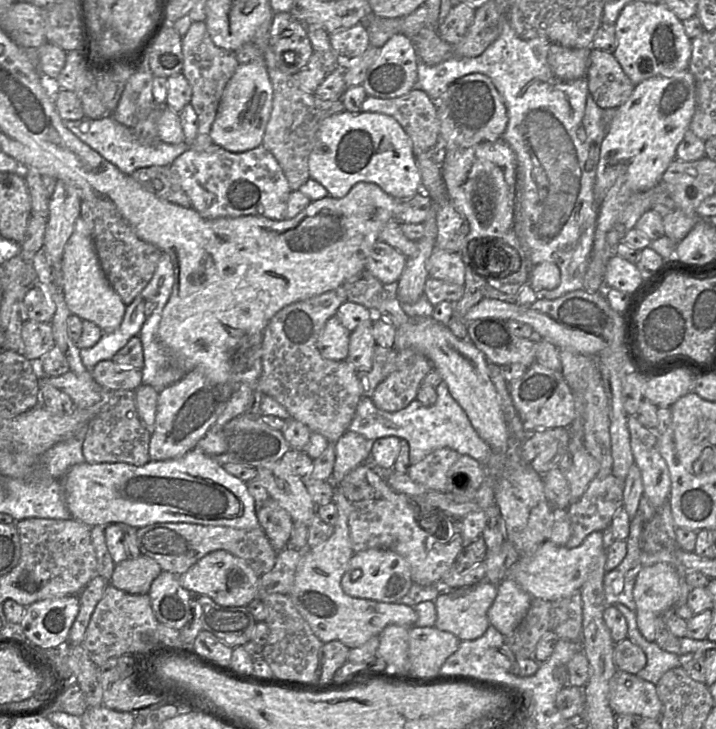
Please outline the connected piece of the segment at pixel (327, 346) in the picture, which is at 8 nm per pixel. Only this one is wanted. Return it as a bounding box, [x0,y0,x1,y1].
[317,316,350,360]

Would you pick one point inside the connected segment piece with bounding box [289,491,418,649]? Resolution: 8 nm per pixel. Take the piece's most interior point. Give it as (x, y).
(317, 595)

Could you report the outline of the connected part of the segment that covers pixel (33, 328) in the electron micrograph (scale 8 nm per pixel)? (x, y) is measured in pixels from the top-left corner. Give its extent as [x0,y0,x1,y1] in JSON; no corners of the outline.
[21,321,56,363]

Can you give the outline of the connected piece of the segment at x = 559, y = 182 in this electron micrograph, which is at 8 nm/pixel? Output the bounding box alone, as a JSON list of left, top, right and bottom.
[415,19,600,300]

